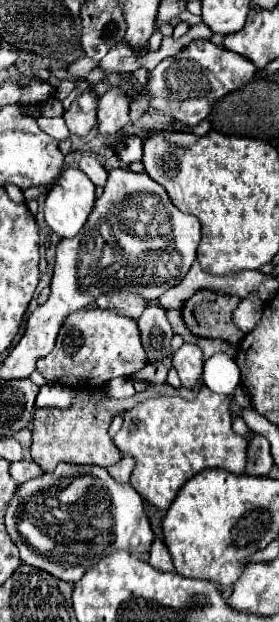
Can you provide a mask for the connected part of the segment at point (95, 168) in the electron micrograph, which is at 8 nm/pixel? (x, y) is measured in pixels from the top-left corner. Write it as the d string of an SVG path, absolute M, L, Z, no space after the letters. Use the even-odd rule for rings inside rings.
M91 155L81 157L79 169L81 169L95 185L101 185L101 187L105 185L105 181L107 181L107 171L105 171L105 167L103 167L95 157L91 157Z

